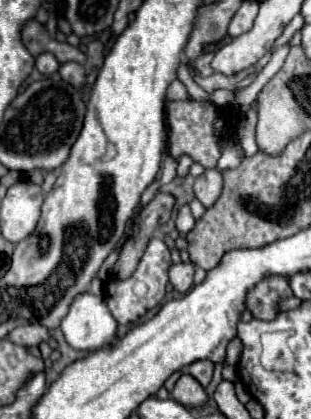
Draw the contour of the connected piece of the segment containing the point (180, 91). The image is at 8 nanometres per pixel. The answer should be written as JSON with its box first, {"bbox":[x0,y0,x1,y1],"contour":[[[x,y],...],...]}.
{"bbox":[168,79,188,101],"contour":[[[176,79],[176,81],[168,87],[168,101],[180,101],[180,99],[188,99],[188,91],[186,91],[186,87]]]}

